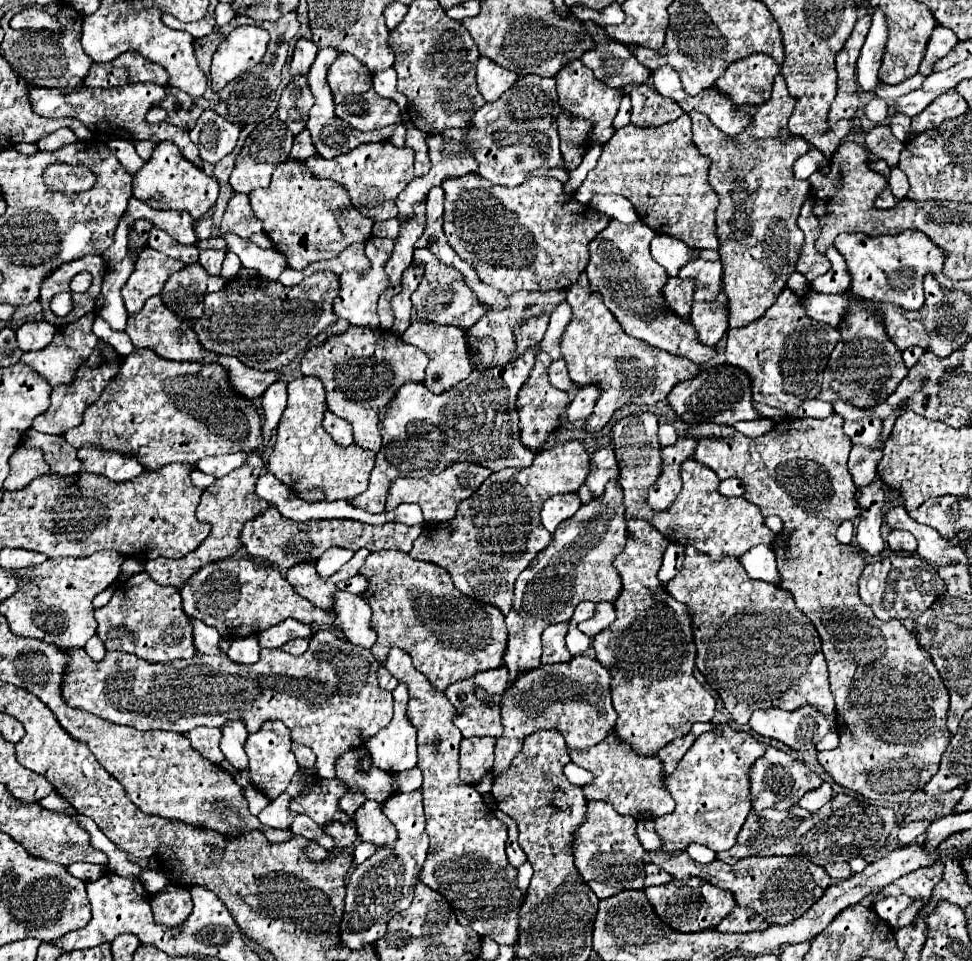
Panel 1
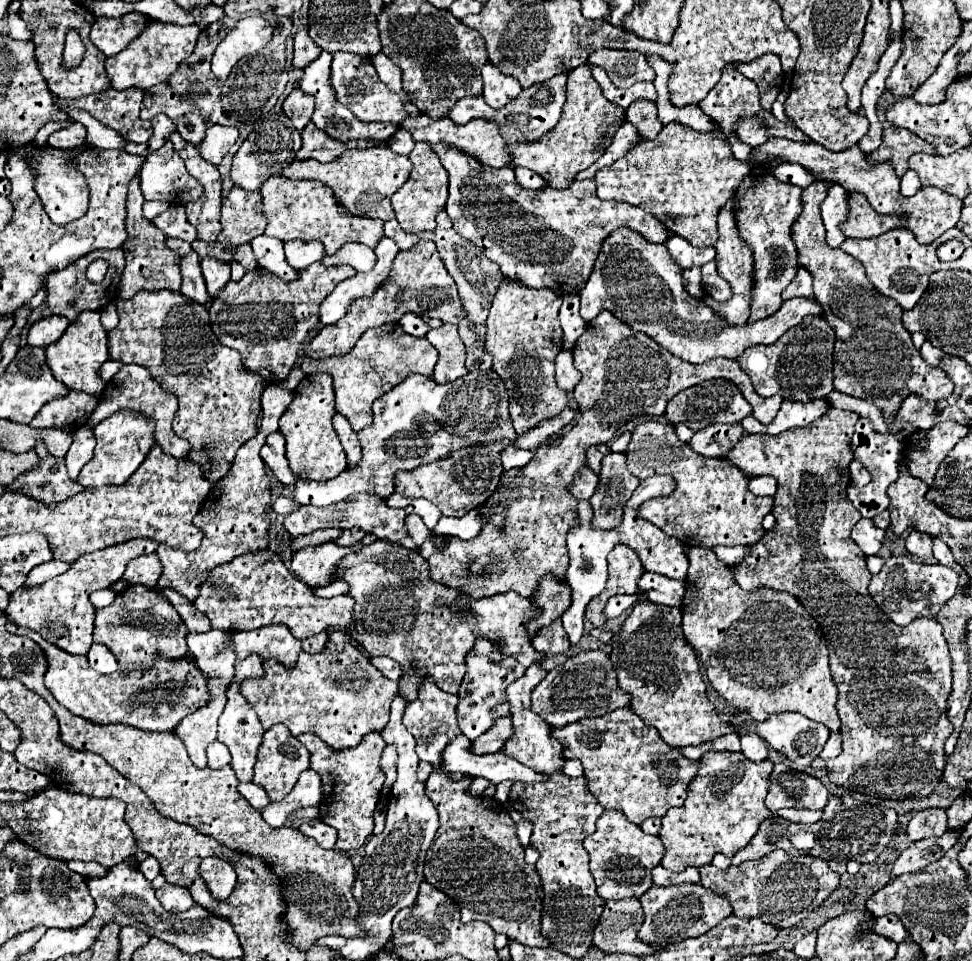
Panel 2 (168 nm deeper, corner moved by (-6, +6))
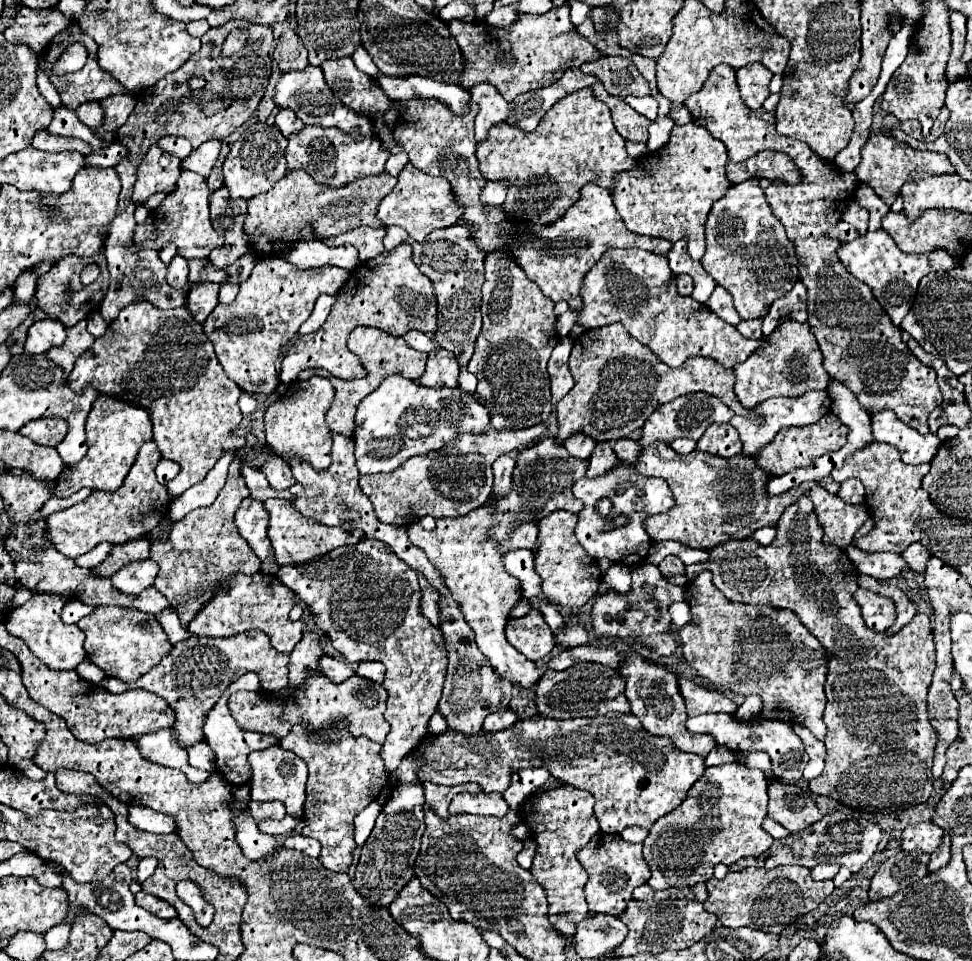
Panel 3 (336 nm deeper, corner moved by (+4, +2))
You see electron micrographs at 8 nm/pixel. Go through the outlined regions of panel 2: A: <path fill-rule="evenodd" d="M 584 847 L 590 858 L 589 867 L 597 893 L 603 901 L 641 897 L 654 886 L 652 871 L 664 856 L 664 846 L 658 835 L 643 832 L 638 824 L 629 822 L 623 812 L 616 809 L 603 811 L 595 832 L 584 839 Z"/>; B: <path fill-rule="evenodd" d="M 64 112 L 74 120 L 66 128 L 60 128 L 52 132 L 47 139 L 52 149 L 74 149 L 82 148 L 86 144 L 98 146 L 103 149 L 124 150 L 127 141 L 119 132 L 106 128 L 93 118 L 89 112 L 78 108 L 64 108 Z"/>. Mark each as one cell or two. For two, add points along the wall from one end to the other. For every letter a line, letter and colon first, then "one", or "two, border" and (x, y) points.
A: one
B: two, border (74, 122), (78, 121), (85, 128), (86, 143)

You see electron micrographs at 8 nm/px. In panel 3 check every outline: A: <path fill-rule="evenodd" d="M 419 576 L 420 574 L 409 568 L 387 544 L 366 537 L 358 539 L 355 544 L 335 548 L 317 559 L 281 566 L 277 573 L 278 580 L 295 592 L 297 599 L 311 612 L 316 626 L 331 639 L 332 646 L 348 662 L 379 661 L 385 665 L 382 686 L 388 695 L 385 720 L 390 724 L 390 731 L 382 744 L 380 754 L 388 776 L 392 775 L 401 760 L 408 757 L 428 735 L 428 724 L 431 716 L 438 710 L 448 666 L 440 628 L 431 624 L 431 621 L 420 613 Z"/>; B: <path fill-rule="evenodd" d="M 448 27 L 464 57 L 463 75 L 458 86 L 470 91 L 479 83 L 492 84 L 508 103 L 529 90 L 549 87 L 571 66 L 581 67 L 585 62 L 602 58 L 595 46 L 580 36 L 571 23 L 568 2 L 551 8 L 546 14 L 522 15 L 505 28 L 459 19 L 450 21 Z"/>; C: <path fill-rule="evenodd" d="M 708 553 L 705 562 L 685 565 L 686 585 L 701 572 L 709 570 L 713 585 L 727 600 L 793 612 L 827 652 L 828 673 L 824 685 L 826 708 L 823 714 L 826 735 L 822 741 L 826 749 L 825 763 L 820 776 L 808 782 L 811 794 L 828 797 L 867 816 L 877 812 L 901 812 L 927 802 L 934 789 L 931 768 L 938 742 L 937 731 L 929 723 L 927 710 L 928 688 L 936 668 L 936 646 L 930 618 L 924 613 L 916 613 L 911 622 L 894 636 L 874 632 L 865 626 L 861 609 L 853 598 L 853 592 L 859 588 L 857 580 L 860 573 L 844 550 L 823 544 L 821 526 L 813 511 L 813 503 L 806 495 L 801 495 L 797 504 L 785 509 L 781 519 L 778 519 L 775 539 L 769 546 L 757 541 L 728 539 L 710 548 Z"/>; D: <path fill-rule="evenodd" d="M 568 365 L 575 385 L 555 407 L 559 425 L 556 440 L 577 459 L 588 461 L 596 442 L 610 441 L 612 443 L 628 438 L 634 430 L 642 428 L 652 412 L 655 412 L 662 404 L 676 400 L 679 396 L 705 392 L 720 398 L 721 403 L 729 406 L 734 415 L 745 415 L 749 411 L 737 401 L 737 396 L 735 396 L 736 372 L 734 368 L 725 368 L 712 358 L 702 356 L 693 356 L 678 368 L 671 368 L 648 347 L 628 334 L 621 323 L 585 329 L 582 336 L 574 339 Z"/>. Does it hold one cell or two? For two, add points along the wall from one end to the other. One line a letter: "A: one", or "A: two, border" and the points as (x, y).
A: one
B: one
C: one
D: two, border (596, 441), (590, 435), (579, 430), (561, 444)

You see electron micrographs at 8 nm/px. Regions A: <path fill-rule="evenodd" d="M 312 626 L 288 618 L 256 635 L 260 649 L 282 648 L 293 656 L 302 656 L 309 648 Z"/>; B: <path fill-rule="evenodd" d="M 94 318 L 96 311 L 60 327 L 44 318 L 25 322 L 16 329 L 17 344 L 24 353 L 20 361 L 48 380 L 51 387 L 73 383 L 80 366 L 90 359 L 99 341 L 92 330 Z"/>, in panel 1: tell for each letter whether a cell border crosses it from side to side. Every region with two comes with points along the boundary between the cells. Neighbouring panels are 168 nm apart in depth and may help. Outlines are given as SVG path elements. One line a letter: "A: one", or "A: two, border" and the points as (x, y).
A: two, border (309, 638), (295, 638), (287, 641), (281, 647)
B: two, border (58, 327), (52, 339), (41, 349), (24, 353)

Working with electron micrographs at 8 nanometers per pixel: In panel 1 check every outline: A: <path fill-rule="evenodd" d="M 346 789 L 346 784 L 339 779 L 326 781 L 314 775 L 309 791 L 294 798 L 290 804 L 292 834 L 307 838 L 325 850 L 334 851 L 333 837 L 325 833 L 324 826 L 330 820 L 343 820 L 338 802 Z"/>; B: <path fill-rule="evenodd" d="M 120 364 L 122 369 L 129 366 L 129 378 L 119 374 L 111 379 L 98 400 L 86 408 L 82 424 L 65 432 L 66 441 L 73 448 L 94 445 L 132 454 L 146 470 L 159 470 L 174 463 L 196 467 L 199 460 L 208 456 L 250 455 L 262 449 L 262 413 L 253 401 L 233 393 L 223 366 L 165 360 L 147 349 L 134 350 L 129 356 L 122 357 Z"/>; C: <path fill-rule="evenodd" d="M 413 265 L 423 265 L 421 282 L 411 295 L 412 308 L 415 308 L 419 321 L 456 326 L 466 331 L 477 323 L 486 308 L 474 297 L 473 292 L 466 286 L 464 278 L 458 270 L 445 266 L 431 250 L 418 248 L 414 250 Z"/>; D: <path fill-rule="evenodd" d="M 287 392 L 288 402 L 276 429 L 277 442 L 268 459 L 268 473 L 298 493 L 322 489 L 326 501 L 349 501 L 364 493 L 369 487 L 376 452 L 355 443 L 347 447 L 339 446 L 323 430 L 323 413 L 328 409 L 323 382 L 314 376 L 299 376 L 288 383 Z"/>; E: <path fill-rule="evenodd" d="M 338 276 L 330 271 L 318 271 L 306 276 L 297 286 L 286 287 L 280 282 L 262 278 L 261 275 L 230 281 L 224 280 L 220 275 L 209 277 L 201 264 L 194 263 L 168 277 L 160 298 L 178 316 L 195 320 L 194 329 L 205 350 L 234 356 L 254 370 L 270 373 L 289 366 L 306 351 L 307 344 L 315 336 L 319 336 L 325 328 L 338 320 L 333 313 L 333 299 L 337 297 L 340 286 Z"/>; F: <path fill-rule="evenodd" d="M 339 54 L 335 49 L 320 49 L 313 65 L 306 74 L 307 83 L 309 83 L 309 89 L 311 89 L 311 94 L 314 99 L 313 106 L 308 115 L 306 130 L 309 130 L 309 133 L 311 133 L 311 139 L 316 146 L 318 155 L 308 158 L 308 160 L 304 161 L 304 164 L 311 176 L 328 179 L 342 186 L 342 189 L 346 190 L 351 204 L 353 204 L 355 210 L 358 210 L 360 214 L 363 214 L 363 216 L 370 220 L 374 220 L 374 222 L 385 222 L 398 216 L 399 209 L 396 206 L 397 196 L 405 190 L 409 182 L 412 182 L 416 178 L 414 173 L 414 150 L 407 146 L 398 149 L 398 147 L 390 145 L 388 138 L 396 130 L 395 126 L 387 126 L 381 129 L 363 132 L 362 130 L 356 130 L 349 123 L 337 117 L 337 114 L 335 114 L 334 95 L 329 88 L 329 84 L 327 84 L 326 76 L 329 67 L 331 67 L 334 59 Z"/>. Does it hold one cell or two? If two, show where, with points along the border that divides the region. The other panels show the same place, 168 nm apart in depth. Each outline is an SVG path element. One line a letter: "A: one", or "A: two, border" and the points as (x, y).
A: two, border (293, 815), (303, 813), (323, 827)
B: one
C: one
D: one
E: two, border (228, 281), (220, 289), (208, 293), (203, 298), (202, 313), (195, 320)
F: two, border (387, 141), (360, 143), (347, 152), (340, 153), (331, 158), (318, 155)

